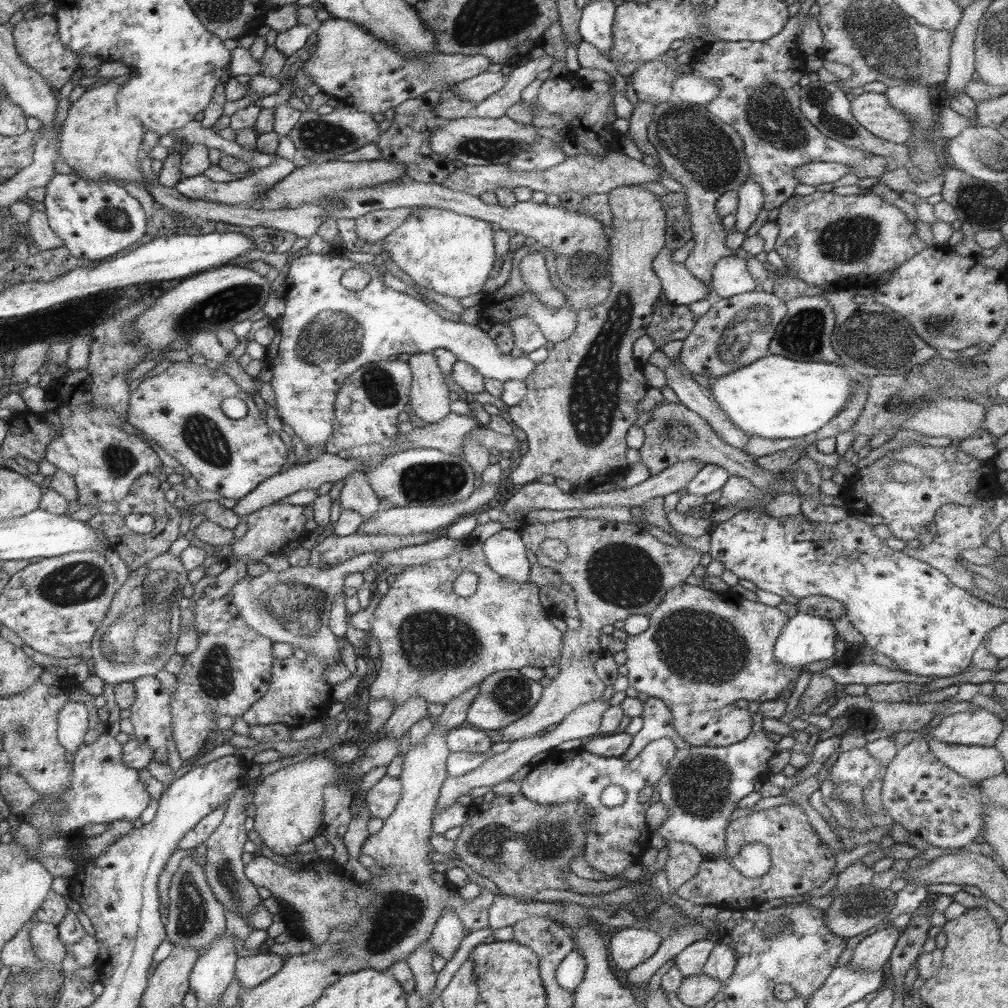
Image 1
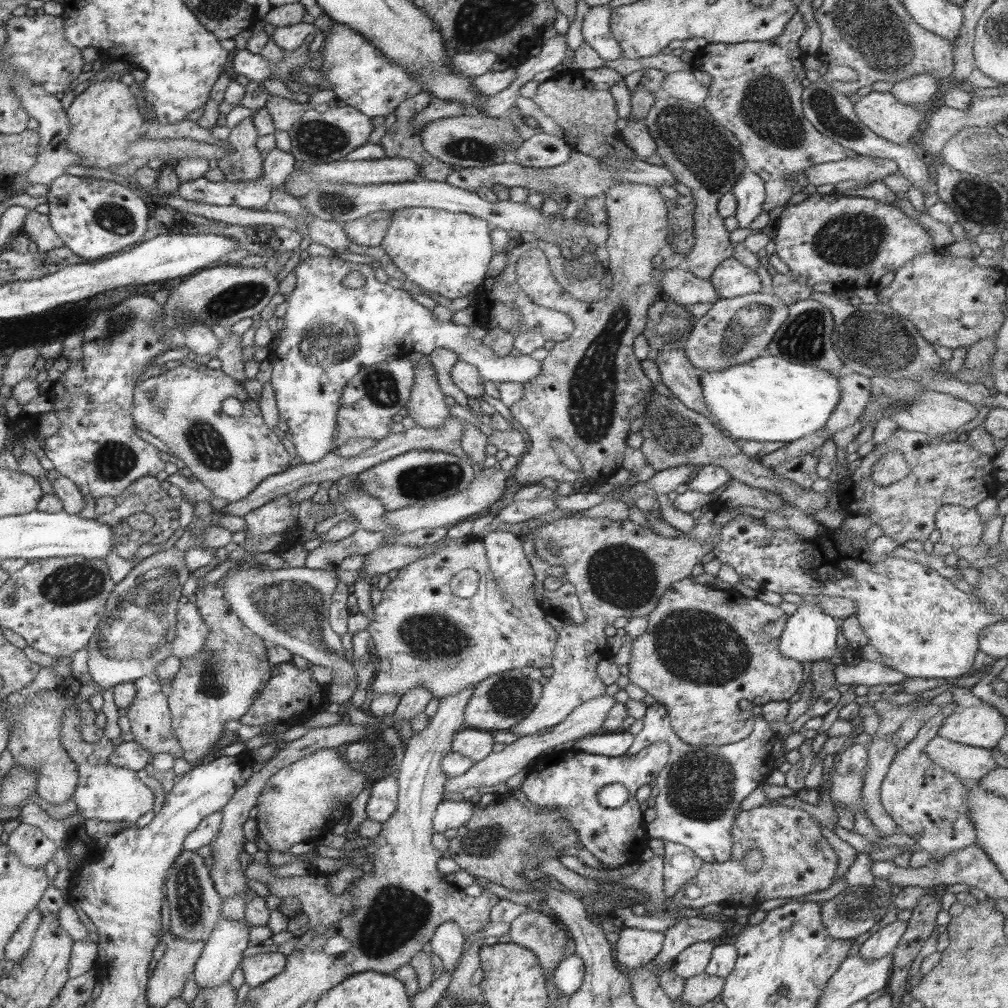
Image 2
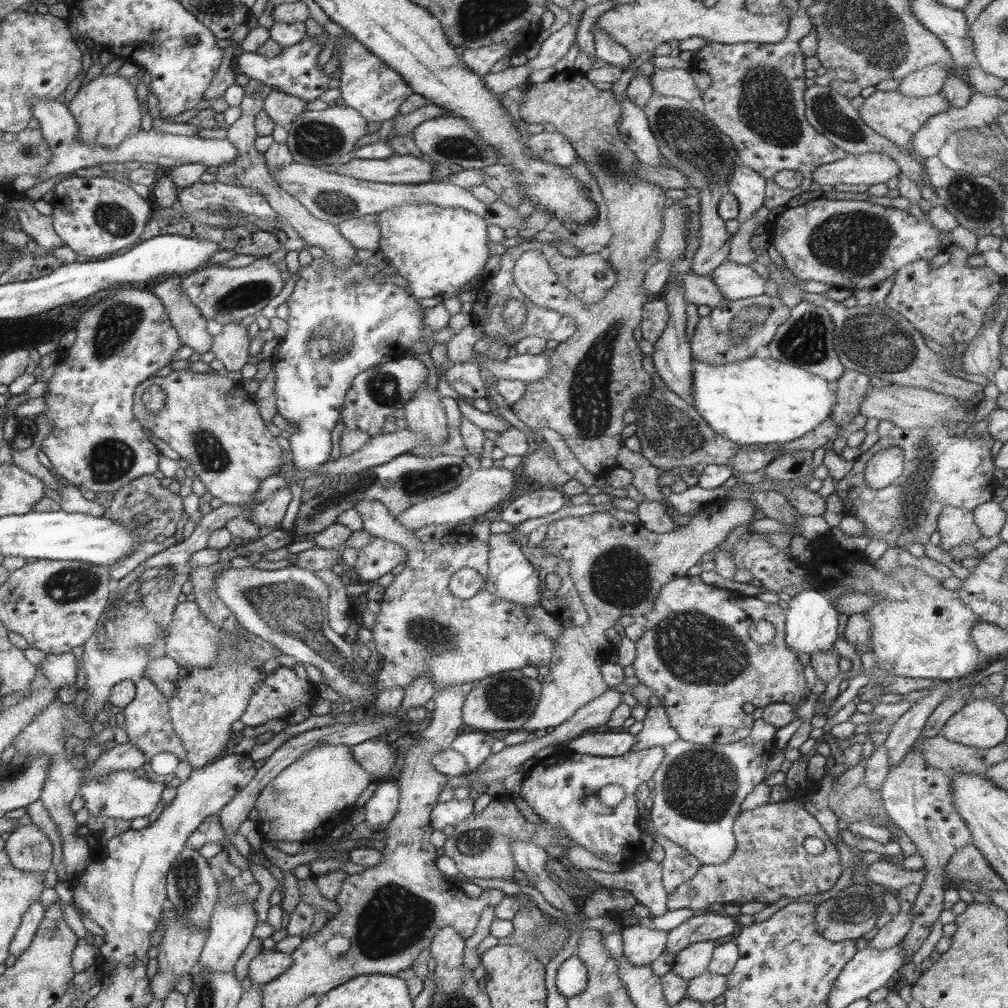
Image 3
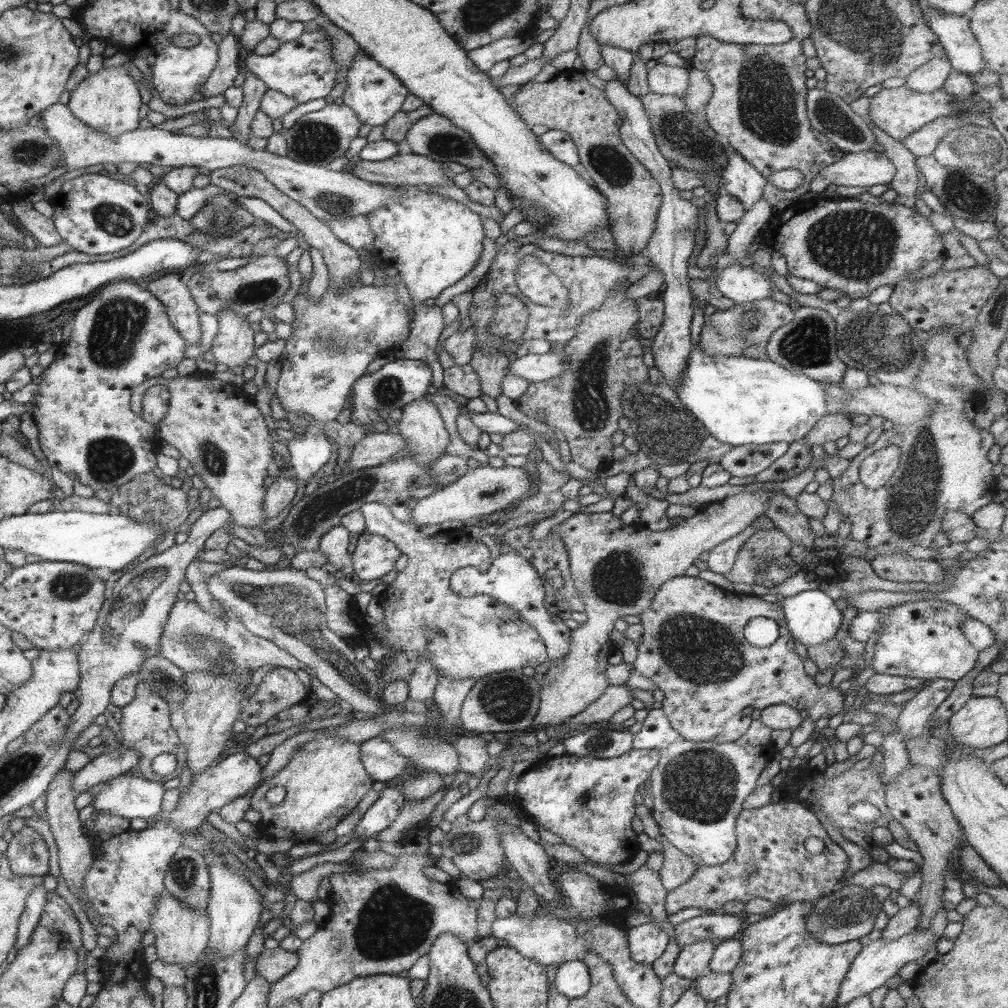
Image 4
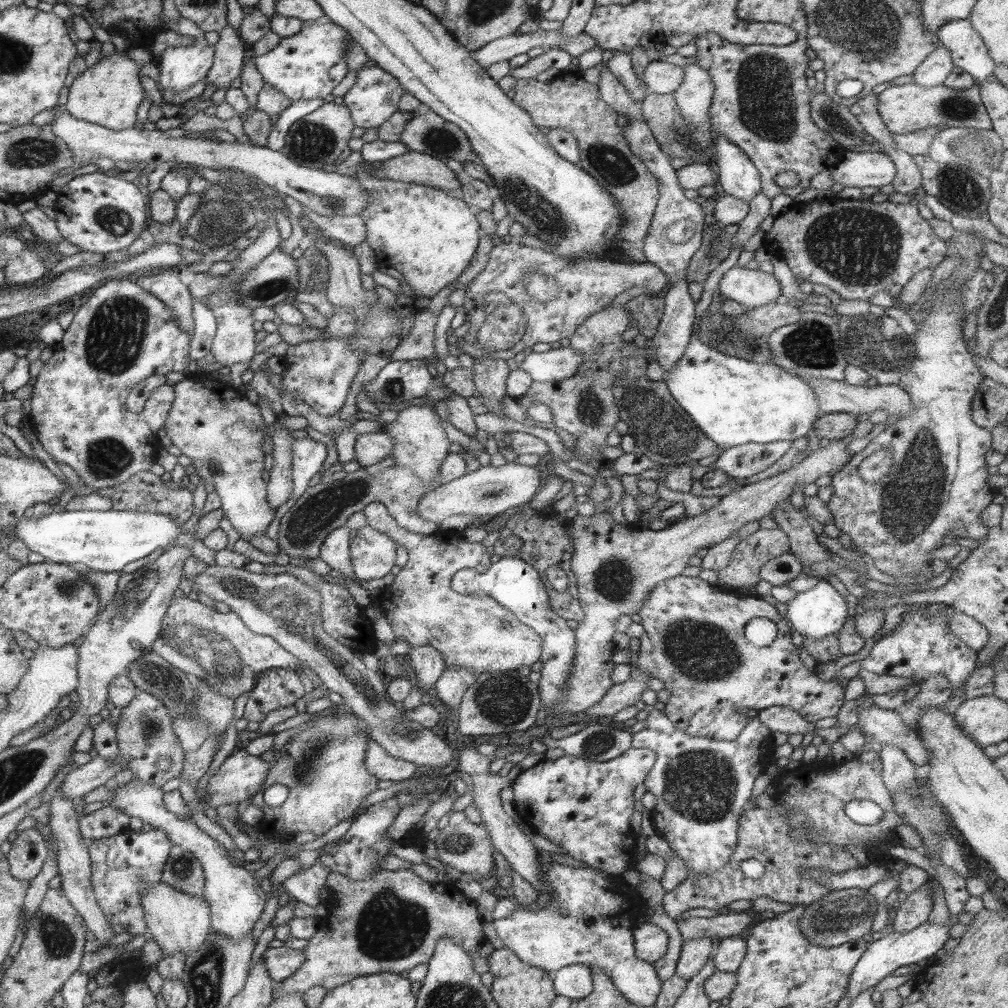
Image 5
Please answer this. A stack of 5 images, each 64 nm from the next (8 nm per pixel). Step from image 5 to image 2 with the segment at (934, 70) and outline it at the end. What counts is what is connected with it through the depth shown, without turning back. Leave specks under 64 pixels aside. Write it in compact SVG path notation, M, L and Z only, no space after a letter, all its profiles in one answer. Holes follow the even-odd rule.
M923 72L923 74L915 74L911 78L905 78L903 82L893 84L889 92L895 94L899 102L919 104L919 102L931 100L931 96L937 92L939 80L941 78L935 72Z

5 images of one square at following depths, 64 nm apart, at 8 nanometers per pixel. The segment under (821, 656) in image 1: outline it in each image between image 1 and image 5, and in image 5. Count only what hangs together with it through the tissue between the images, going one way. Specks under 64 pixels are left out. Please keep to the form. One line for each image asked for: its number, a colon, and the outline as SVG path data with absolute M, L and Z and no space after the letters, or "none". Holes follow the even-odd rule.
2: M805 594L801 596L801 602L797 604L797 610L787 616L787 622L785 622L785 630L779 638L779 654L785 656L785 658L791 658L795 662L813 662L813 660L821 660L821 658L831 658L837 650L837 618L833 618L831 614L823 612L819 600L819 596L815 594Z
3: M803 590L787 600L785 610L785 642L793 652L823 652L835 644L837 638L837 610L821 590Z
4: M825 582L817 590L783 598L781 608L793 640L799 640L805 648L833 638L841 626L841 612L835 600L825 594Z
5: M817 578L811 590L799 592L787 604L789 626L805 638L837 634L847 618L847 600L825 578Z

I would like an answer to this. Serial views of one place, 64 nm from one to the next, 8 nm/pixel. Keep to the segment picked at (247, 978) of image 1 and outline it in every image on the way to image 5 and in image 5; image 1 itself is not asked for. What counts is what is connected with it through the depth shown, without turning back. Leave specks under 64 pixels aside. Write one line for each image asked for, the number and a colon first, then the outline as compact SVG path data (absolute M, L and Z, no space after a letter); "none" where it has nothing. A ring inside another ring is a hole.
2: M279 952L255 954L241 960L241 970L245 976L245 984L249 984L249 988L257 988L263 986L265 982L271 982L273 978L279 978L285 966L287 966L287 956Z
3: M263 950L249 962L249 980L251 984L267 986L269 982L275 982L275 978L281 978L289 968L293 966L293 956L273 950Z
4: M263 948L263 952L255 960L255 972L259 972L263 980L267 980L269 984L275 984L283 982L283 978L287 978L291 970L297 968L297 964L299 964L297 952L287 952L283 948L273 950Z
5: M269 948L263 952L263 958L267 960L267 974L275 984L279 986L281 982L287 982L293 978L301 966L307 962L307 954L303 950L291 950L291 948Z

